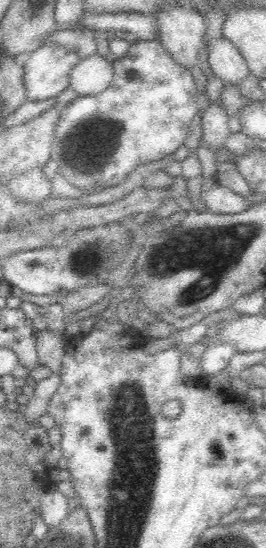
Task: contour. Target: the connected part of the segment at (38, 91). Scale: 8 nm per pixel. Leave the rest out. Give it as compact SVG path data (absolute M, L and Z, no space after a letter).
M42 43L42 47L22 59L25 67L24 82L28 99L43 101L49 97L57 97L63 89L69 86L70 73L82 59L81 54L65 48L65 45Z

